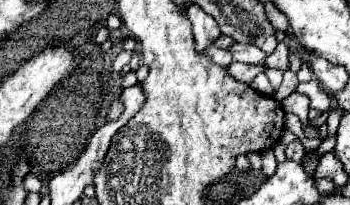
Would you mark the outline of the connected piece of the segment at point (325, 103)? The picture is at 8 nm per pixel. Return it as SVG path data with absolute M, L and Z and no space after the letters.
M315 80L311 82L301 82L299 84L299 92L307 94L311 98L311 108L317 108L321 112L327 112L329 106L331 106L331 98L329 94L321 88L321 84L317 84Z

